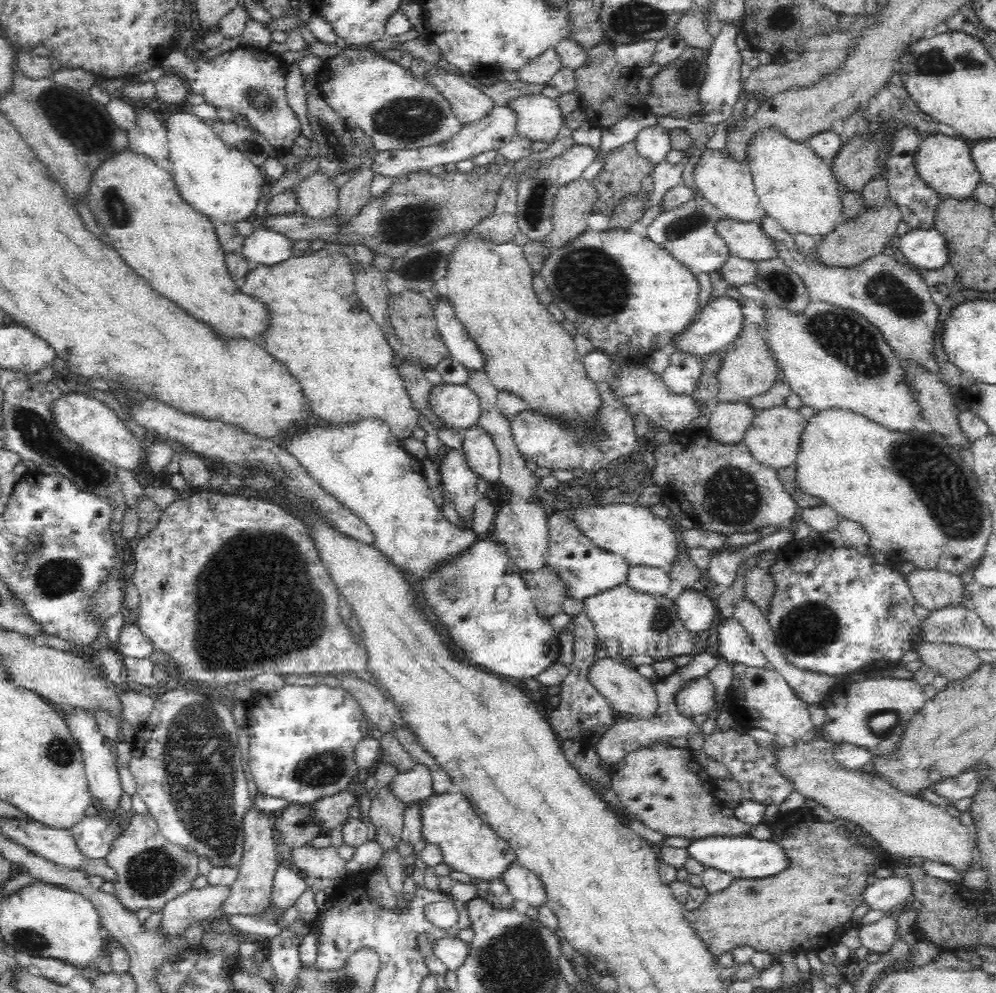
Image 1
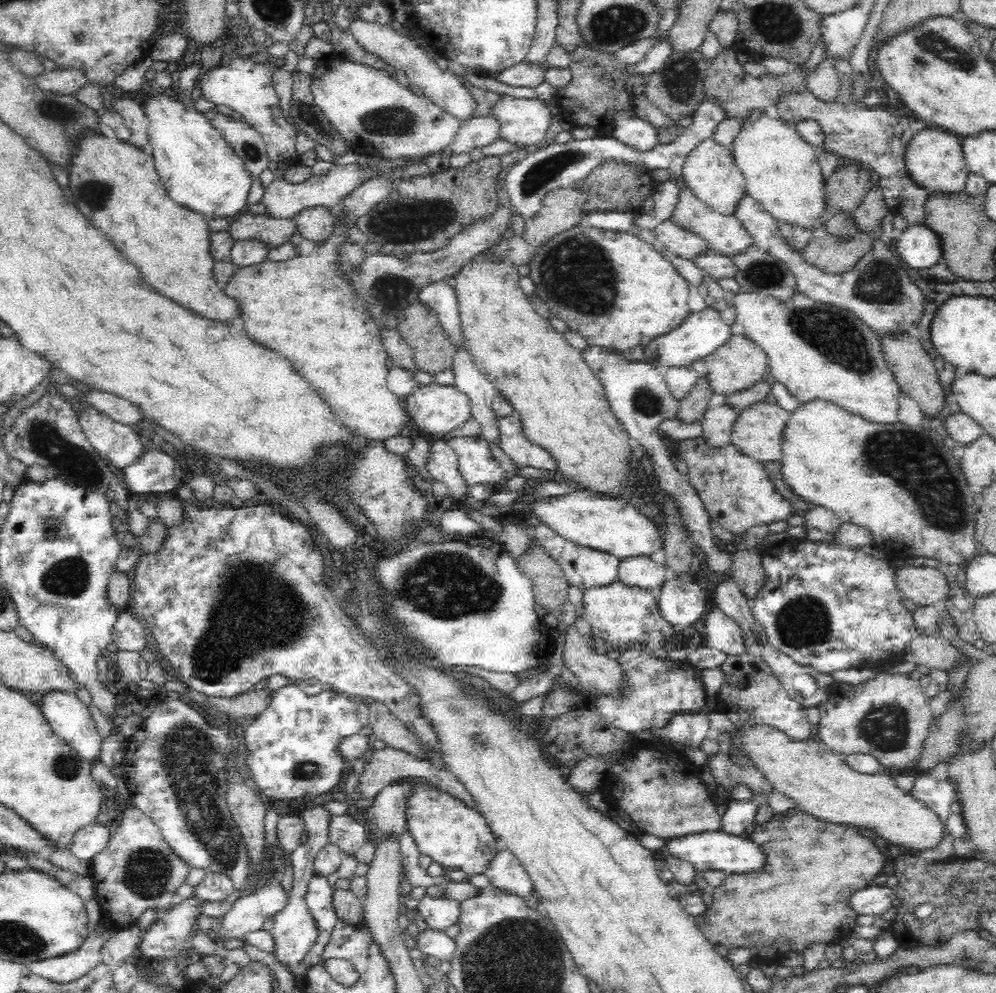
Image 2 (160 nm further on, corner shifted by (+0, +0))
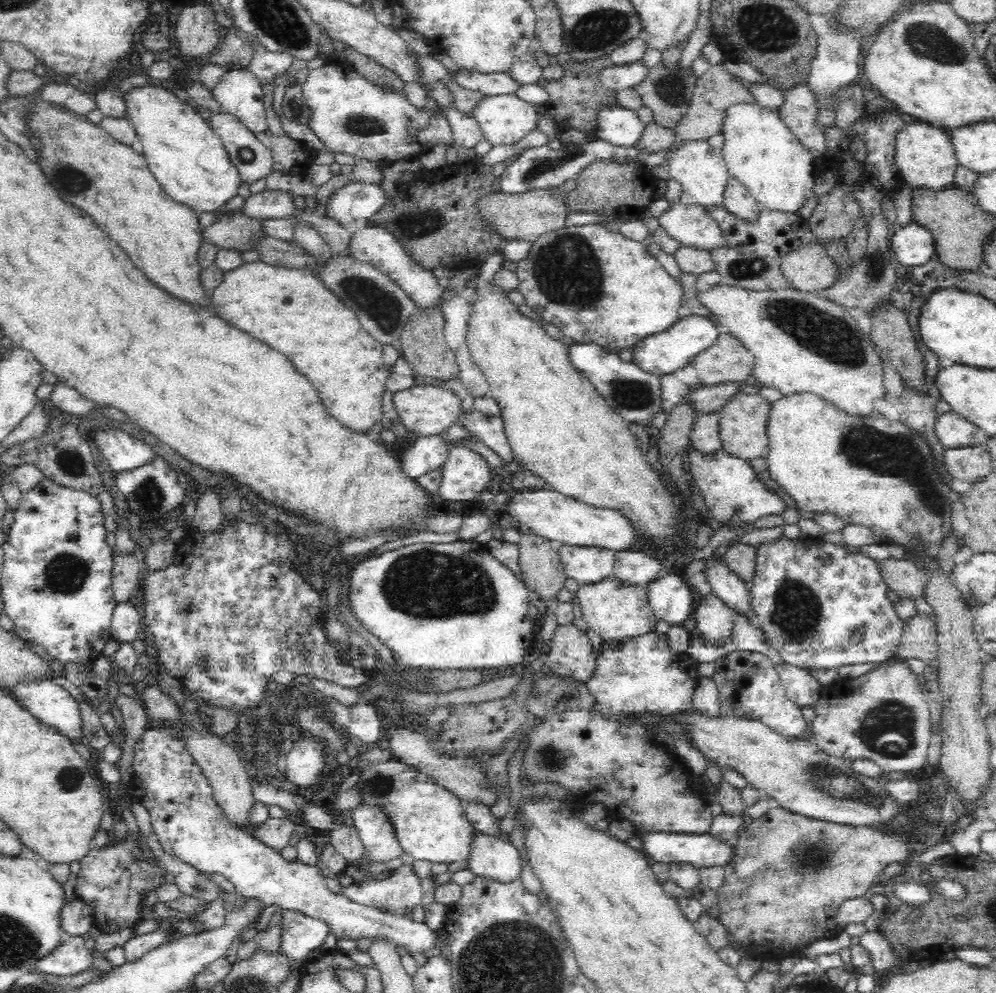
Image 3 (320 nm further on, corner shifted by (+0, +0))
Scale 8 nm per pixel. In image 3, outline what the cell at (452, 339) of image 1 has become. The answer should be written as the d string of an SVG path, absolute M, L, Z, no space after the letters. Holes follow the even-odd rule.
M370 226L355 231L351 236L352 254L350 256L374 264L374 266L382 269L382 271L390 274L390 277L404 289L404 292L409 296L411 304L418 309L429 309L436 304L440 304L440 298L444 294L444 282L438 280L432 271L422 268L415 263L401 247L401 244L395 239L392 234L384 230L380 226Z

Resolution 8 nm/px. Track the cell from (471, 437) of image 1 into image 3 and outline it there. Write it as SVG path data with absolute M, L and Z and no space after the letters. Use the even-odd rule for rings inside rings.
M468 444L452 446L442 468L439 500L467 501L479 496L493 477L493 470L482 455Z

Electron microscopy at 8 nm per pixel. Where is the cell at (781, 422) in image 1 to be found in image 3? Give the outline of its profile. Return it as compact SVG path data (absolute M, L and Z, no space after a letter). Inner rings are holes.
M752 390L735 397L721 410L720 435L723 450L731 456L748 461L767 456L770 447L768 426L772 412L772 404Z

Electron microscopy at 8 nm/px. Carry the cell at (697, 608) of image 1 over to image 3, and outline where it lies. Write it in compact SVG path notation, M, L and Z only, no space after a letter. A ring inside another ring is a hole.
M668 574L646 586L650 608L659 620L666 620L669 626L681 626L695 610L693 588L681 574Z

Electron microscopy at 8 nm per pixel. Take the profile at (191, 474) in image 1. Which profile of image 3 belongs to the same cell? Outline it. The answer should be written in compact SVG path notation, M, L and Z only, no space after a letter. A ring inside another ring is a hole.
M208 488L204 490L198 498L196 498L196 512L194 512L194 518L192 520L191 527L200 527L200 531L209 533L210 531L216 531L220 525L224 524L224 516L221 512L221 500L218 498L218 494Z

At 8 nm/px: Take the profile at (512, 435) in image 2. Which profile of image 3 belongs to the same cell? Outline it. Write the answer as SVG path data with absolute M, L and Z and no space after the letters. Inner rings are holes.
M478 410L466 412L459 424L471 433L471 436L477 437L488 446L493 452L496 452L500 458L506 462L516 459L516 454L512 451L511 445L505 434L504 419L502 416L486 416Z

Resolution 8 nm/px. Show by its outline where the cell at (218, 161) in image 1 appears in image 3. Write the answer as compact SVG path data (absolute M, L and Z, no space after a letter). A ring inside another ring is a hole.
M144 85L125 93L127 118L132 121L136 136L143 145L143 155L146 157L149 169L156 181L174 202L189 206L194 212L216 212L224 208L242 184L238 167L230 160L223 140L212 130L208 120L204 120L194 108L183 103L178 97L159 85Z

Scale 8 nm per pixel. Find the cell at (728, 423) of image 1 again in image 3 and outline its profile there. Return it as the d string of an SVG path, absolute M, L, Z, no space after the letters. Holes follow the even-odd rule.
M721 412L700 414L692 428L691 444L702 453L723 449L720 435Z

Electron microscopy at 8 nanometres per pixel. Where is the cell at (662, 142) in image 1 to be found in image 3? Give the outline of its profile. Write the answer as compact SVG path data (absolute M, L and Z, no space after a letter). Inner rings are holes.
M620 105L604 107L598 112L598 138L616 146L636 147L644 132L645 124L638 111Z

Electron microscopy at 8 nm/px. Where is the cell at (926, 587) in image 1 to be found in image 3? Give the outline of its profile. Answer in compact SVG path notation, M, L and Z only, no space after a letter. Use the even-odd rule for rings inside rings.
M909 559L880 561L884 580L890 590L894 590L899 598L918 600L925 598L924 592L930 582L928 571Z

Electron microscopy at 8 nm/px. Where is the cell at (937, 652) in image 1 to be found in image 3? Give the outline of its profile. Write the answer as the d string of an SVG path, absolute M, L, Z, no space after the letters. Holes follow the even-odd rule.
M912 616L904 626L897 658L904 662L916 658L928 664L938 656L938 631L935 630L935 621L929 616Z

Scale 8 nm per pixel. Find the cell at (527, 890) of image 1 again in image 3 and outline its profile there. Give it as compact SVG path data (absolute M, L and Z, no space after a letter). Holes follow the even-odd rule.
M476 832L473 852L468 858L468 870L476 878L486 878L500 884L521 882L522 858L512 843L492 835Z

